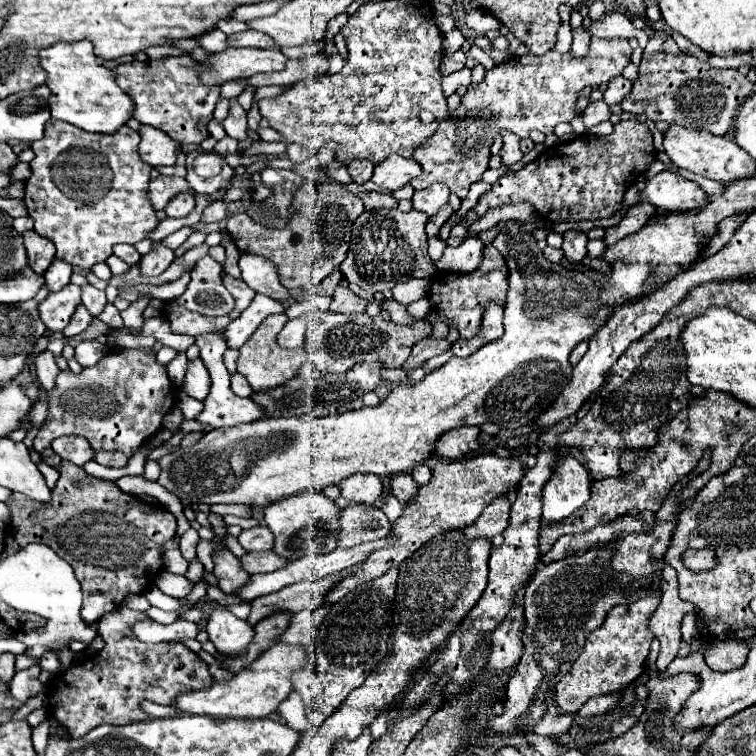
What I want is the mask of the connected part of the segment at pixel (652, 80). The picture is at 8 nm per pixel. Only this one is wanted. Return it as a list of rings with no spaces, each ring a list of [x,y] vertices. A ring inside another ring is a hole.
[[[656,32],[644,50],[640,74],[632,86],[632,92],[620,102],[620,106],[630,114],[644,112],[652,122],[662,120],[712,134],[728,134],[740,106],[752,90],[754,84],[738,70],[704,70],[704,62],[678,50],[678,44],[668,32]]]

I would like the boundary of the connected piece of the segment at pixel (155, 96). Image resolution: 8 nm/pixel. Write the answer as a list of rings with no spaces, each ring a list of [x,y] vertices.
[[[192,56],[164,58],[164,60],[134,60],[130,64],[120,64],[116,68],[116,82],[128,96],[132,96],[136,108],[134,118],[140,124],[156,126],[170,136],[174,136],[180,144],[202,144],[210,132],[208,122],[212,120],[212,112],[216,102],[220,100],[222,84],[204,84],[200,80],[202,64]]]

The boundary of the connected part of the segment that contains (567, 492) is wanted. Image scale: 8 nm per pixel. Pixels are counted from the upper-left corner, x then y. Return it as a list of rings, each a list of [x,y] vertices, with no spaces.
[[[570,456],[562,458],[556,472],[544,486],[542,528],[562,522],[574,510],[584,506],[590,498],[590,488],[592,482],[588,470]]]

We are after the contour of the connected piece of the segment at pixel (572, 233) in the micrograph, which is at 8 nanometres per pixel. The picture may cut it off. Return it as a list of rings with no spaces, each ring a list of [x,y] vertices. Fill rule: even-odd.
[[[568,230],[564,232],[564,244],[562,244],[562,250],[564,250],[564,258],[572,264],[578,264],[586,258],[586,234],[580,232],[580,230]]]

